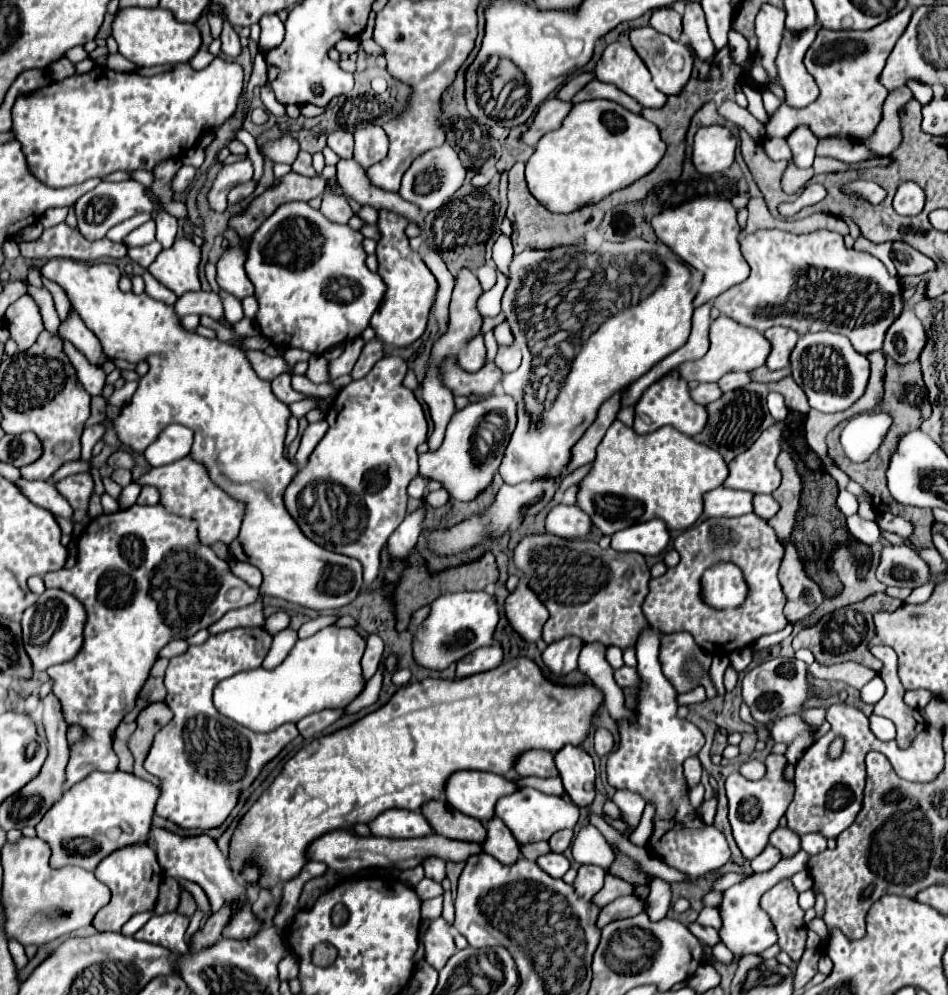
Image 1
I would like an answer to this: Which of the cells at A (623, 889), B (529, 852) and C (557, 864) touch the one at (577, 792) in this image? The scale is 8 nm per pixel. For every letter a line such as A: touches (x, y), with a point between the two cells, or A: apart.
A: apart
B: apart
C: apart

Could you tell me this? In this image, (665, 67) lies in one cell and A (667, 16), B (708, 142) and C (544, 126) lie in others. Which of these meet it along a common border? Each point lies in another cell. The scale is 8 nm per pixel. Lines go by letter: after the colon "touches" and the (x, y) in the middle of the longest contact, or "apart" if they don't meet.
A: touches (664, 34)
B: apart
C: apart

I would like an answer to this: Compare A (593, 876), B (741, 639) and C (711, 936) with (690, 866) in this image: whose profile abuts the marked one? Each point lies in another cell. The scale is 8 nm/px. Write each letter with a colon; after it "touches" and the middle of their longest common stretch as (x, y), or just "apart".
A: apart
B: touches (656, 629)
C: apart

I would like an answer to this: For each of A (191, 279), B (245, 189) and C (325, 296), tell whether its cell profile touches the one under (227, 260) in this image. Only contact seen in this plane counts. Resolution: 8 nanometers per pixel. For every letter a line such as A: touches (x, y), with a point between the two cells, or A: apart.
A: apart
B: apart
C: touches (245, 272)

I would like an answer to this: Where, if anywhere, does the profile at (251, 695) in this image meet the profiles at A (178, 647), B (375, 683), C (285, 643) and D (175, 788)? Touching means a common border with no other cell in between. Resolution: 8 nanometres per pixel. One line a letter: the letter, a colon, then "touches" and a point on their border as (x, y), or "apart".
A: apart
B: touches (356, 696)
C: touches (283, 659)
D: touches (234, 720)

